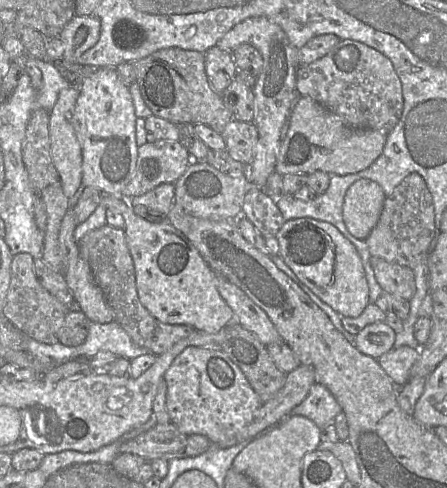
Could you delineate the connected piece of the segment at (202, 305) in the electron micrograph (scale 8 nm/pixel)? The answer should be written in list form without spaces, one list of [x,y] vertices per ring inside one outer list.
[[[104,195],[100,204],[124,218],[125,239],[134,265],[141,304],[162,323],[189,325],[206,333],[221,331],[235,317],[217,290],[217,274],[182,232],[168,221],[152,223],[137,216],[130,199]]]

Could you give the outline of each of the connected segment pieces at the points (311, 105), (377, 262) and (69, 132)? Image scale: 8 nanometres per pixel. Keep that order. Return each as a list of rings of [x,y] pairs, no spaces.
[[[301,96],[291,112],[291,124],[286,138],[281,142],[276,171],[282,176],[290,174],[310,174],[320,170],[329,175],[348,175],[358,173],[369,168],[382,154],[387,133],[374,130],[353,130],[335,113],[331,112],[310,96]]]
[[[371,256],[370,262],[375,278],[384,292],[409,301],[412,299],[416,292],[412,269],[374,256]]]
[[[79,87],[60,91],[49,113],[49,137],[53,164],[65,196],[72,198],[82,184],[82,149],[73,125]]]

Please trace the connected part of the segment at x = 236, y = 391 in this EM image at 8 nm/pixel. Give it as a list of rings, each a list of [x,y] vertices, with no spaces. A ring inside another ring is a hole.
[[[186,347],[165,372],[164,381],[170,422],[183,434],[204,435],[212,444],[223,443],[245,429],[262,404],[241,369],[220,348]]]

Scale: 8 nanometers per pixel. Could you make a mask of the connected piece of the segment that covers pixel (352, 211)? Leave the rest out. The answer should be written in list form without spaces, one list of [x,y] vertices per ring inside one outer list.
[[[359,179],[346,192],[343,219],[349,232],[357,239],[366,240],[381,216],[386,195],[377,182]]]

